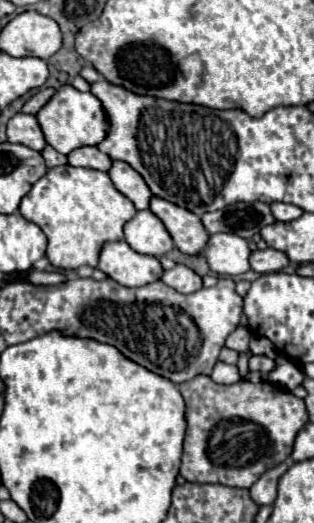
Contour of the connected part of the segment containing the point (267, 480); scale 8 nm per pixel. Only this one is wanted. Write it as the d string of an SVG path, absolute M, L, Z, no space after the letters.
M281 463L269 471L265 471L257 483L253 483L253 487L249 489L251 491L251 497L253 501L257 501L259 505L273 505L275 497L277 497L277 483L279 483L279 477L287 471L287 463Z

